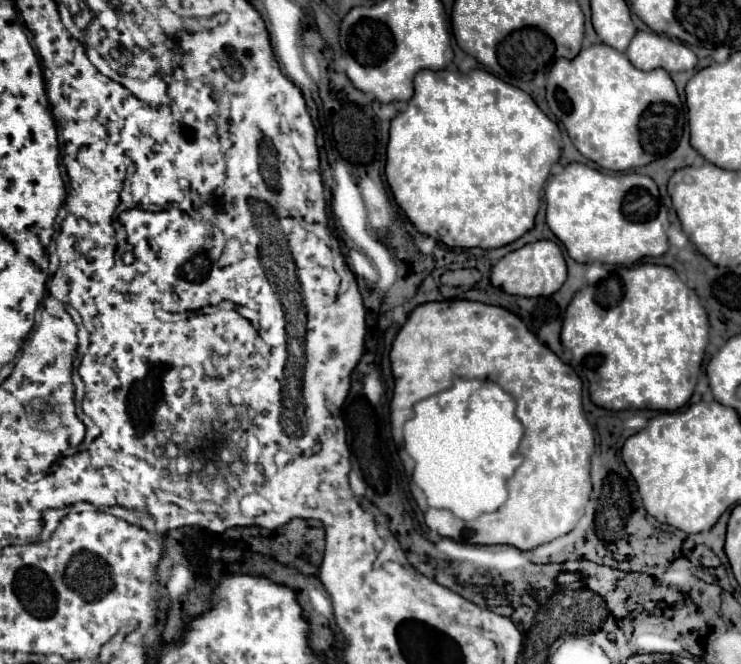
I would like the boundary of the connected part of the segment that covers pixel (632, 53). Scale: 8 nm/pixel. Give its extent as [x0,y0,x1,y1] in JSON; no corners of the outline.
[625,31,697,73]

